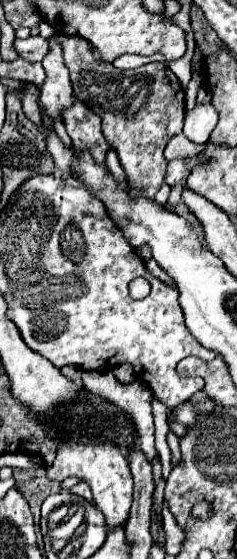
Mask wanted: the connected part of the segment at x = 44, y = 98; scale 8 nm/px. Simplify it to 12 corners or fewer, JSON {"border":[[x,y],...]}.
{"border":[[48,38],[42,60],[46,80],[40,102],[50,118],[62,118],[74,90],[62,48]]}

